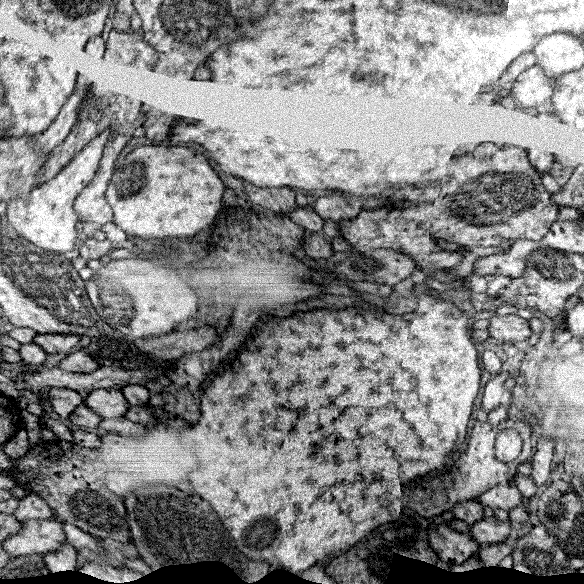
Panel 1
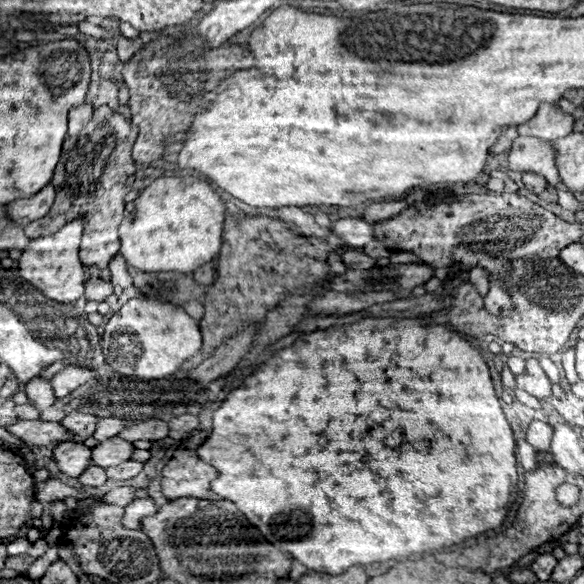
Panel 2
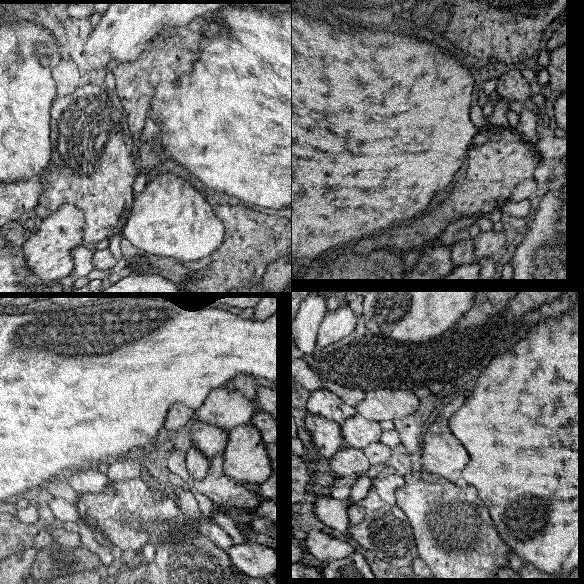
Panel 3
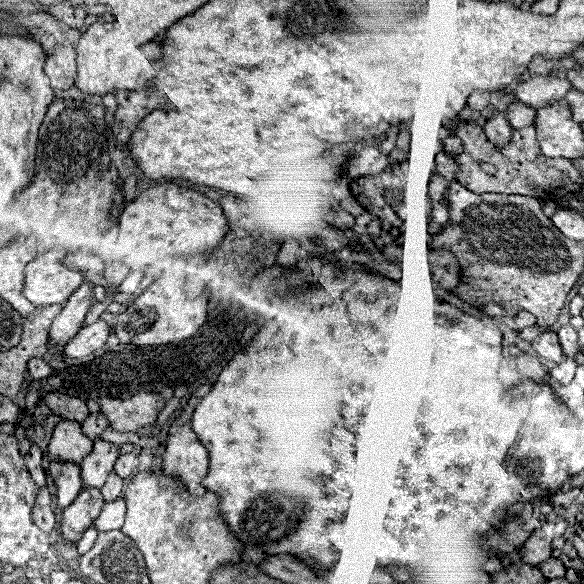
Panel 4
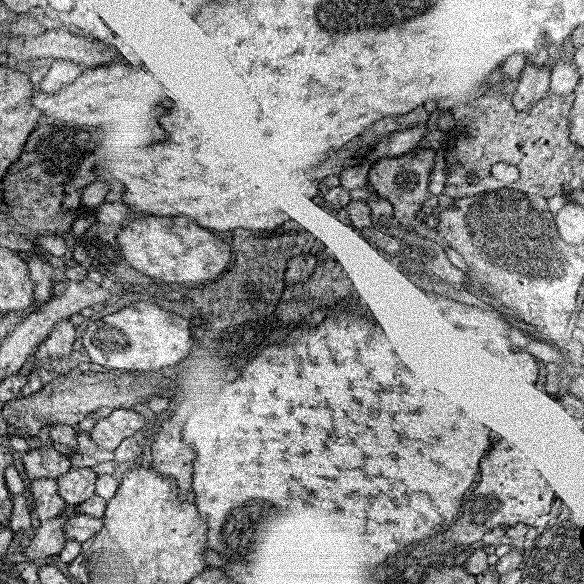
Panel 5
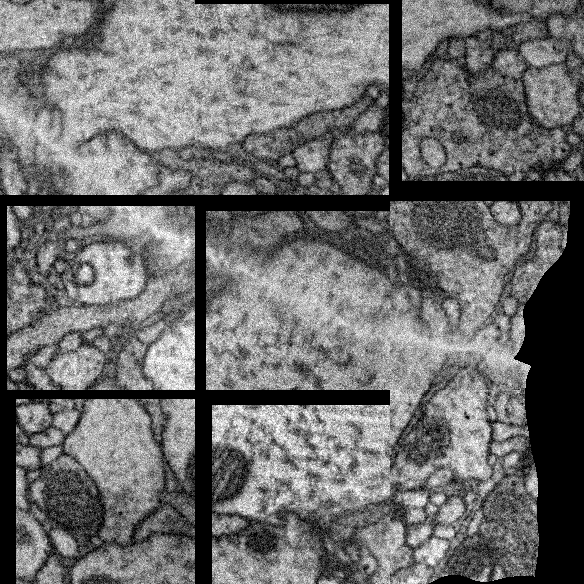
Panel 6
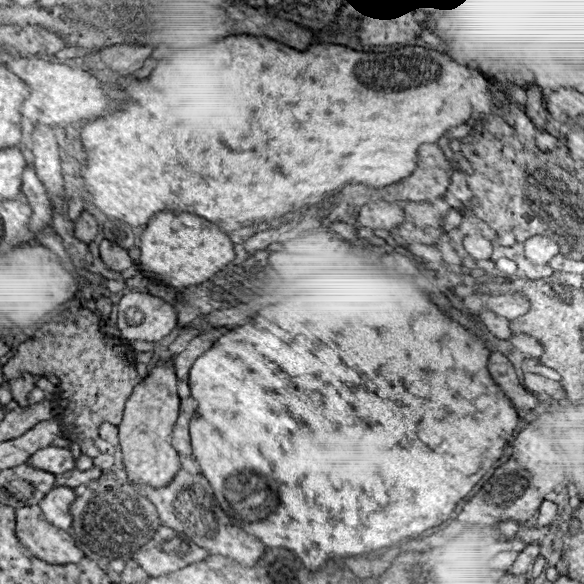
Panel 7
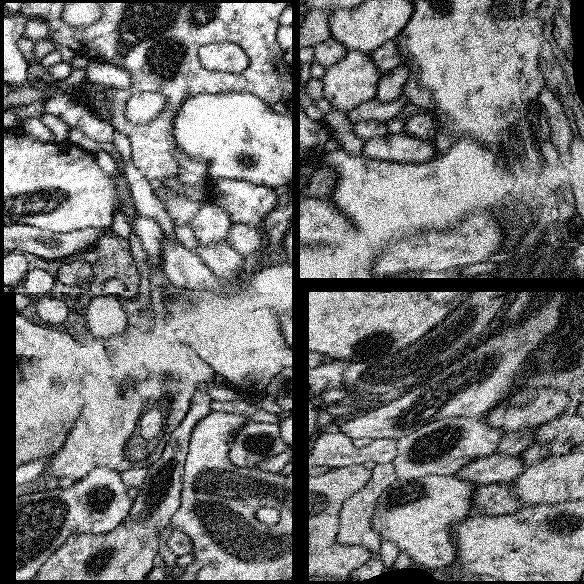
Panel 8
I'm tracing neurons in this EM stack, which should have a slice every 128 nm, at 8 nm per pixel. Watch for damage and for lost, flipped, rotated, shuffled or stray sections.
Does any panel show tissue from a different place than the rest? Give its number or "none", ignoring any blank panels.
8

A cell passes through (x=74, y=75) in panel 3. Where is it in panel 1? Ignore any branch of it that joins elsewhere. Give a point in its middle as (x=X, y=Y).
(x=95, y=49)

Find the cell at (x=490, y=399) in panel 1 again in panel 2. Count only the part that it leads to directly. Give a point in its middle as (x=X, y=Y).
(x=542, y=432)

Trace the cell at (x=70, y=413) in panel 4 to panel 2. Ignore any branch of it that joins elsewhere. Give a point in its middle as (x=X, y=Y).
(x=26, y=411)

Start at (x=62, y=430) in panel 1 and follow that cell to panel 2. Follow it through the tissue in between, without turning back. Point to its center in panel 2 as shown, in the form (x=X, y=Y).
(x=52, y=491)

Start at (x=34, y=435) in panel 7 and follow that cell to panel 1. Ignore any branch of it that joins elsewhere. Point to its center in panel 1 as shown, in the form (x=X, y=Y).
(x=80, y=362)

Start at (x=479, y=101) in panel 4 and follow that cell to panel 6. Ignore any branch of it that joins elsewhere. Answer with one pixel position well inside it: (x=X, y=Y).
(x=457, y=47)

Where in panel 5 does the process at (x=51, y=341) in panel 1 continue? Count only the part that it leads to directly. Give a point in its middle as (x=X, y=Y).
(x=61, y=342)

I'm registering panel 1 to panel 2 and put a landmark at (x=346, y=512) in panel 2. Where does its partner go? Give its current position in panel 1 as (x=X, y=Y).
(x=309, y=506)

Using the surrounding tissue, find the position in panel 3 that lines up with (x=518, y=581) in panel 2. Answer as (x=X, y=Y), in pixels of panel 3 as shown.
(x=433, y=267)

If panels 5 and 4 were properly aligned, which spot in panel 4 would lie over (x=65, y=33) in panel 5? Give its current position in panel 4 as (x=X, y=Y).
(x=64, y=5)

